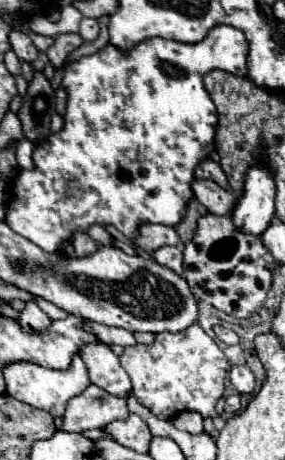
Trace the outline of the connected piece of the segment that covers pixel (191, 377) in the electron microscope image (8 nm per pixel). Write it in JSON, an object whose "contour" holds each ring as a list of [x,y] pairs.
{"contour":[[[194,323],[180,333],[158,333],[152,345],[126,347],[120,363],[130,377],[132,393],[140,405],[148,407],[158,419],[172,419],[180,411],[196,411],[216,419],[216,401],[224,393],[224,375],[230,367],[222,349]]]}

